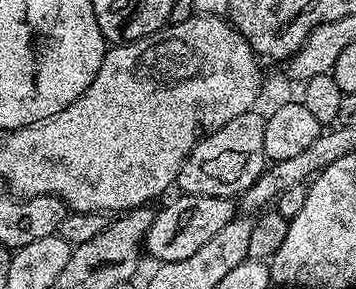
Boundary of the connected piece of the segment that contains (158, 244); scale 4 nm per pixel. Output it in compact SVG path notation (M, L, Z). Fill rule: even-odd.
M180 193L163 211L155 214L153 224L147 233L145 243L146 253L152 254L156 263L176 262L185 260L202 248L208 240L213 240L225 224L237 217L237 202L235 198L218 198L217 196L193 196Z

